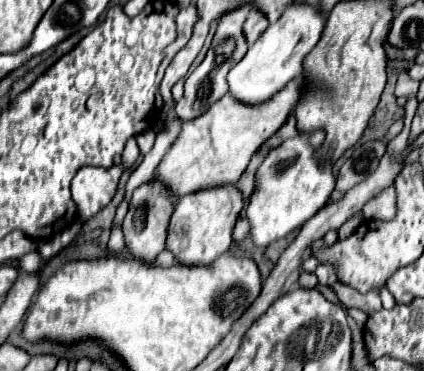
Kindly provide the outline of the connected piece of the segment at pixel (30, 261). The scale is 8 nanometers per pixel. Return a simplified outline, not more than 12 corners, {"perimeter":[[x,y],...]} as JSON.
{"perimeter":[[39,252],[21,256],[19,268],[35,272],[47,266],[49,260],[41,258]]}

